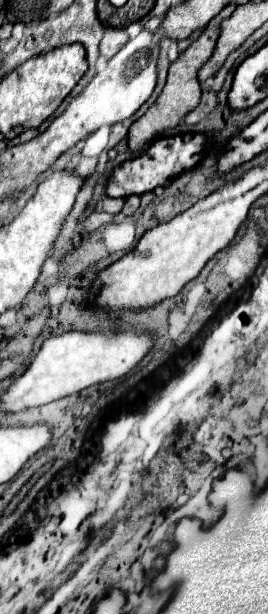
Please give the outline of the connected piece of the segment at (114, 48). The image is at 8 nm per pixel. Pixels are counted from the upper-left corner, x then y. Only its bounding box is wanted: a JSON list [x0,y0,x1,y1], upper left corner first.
[99,28,129,60]

